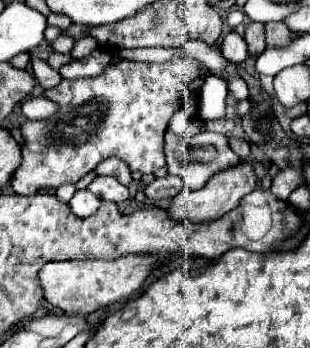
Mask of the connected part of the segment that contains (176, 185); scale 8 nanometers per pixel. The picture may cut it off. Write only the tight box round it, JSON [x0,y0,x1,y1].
[144,176,184,200]

